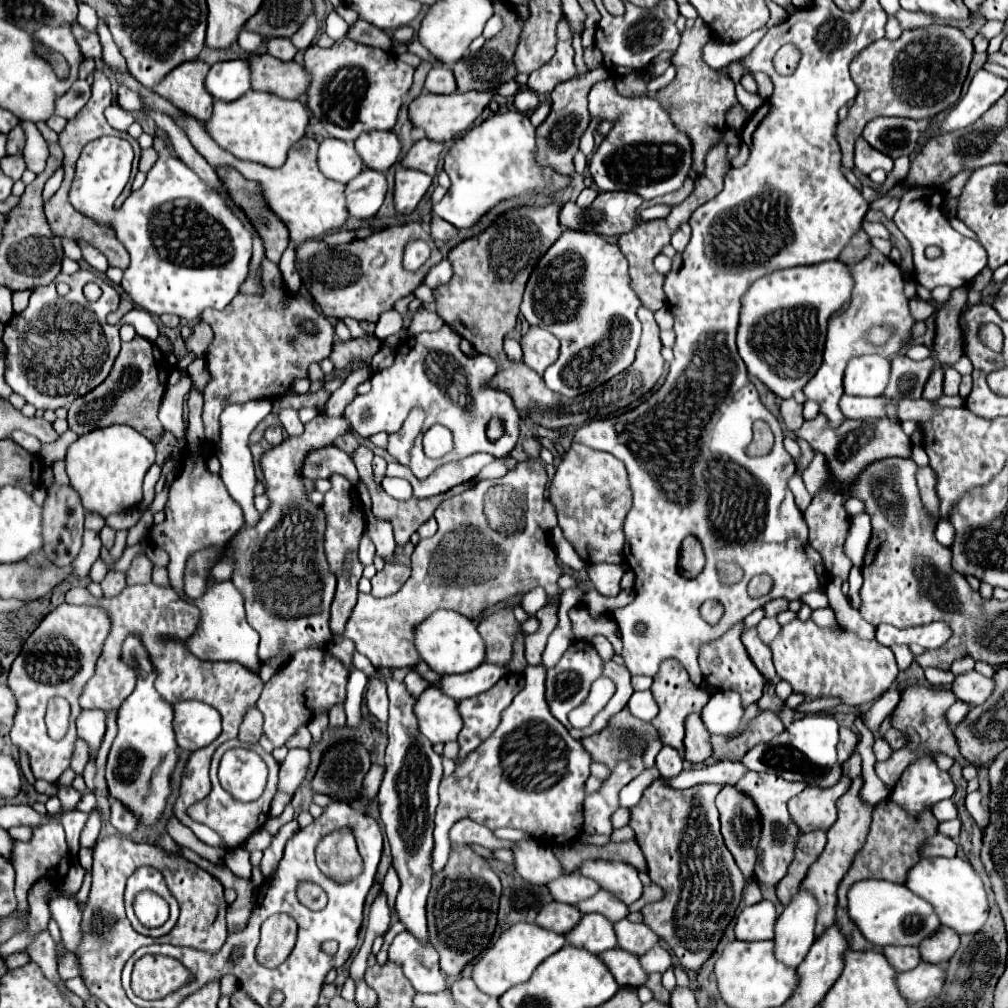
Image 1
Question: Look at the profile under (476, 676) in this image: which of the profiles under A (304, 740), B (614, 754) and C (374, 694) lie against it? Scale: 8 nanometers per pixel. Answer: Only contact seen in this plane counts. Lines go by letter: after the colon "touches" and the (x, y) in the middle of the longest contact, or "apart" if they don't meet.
A: apart
B: apart
C: apart

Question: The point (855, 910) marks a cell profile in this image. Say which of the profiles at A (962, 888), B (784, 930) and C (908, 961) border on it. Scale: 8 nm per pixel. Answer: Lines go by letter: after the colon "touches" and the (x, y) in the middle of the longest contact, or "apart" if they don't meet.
A: touches (925, 900)
B: apart
C: touches (899, 945)

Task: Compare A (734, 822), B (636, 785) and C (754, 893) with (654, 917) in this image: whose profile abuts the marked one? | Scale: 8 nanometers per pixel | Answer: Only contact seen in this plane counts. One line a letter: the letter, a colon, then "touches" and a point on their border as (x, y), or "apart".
A: touches (723, 836)
B: touches (643, 792)
C: touches (743, 888)

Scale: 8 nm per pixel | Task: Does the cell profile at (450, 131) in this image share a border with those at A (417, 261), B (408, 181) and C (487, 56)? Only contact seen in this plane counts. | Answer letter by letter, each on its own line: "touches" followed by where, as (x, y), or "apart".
A: apart
B: apart
C: touches (485, 90)

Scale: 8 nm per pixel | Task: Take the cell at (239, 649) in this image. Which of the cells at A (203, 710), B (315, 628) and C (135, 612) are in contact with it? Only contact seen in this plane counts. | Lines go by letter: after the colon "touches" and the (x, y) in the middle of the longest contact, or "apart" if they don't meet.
A: apart
B: touches (247, 620)
C: touches (208, 659)

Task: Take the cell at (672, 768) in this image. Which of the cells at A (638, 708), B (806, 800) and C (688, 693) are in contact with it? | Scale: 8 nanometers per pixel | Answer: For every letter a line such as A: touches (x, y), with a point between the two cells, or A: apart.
A: apart
B: apart
C: touches (674, 748)

